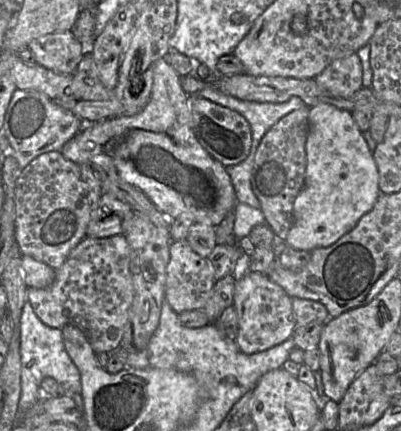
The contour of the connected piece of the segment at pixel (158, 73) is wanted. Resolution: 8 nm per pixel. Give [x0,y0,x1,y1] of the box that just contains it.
[60,58,238,227]

